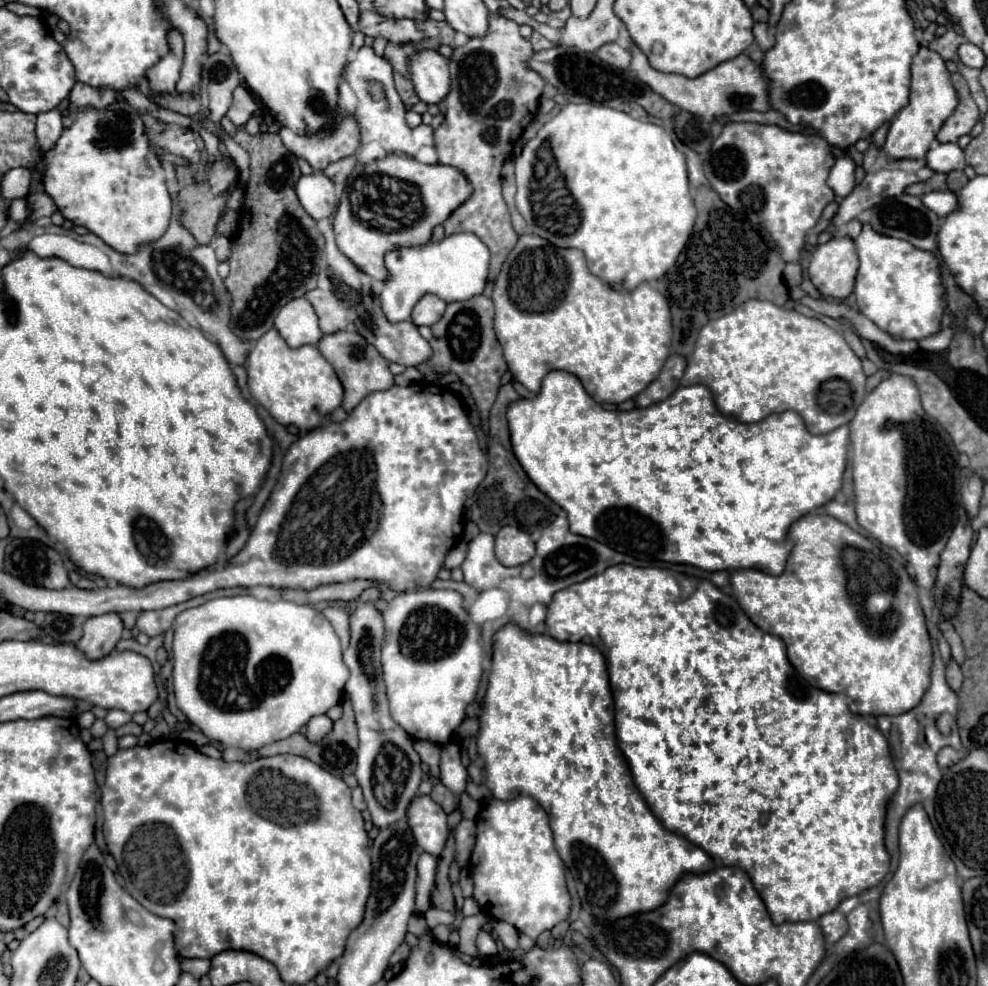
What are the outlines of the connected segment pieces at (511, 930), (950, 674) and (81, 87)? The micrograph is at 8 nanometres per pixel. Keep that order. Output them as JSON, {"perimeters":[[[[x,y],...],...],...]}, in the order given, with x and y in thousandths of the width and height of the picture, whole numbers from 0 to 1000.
{"perimeters":[[[[501,934],[499,936],[499,942],[503,944],[507,956],[513,958],[513,962],[523,962],[523,946],[521,946],[521,940],[517,940],[511,934]]],[[[963,670],[959,674],[959,695],[965,699],[965,701],[971,701],[973,695],[975,695],[975,685],[973,685],[973,678],[967,670]]],[[[76,84],[70,96],[70,113],[84,113],[86,109],[110,109],[118,100],[118,94],[112,90],[94,90],[86,84]]]]}

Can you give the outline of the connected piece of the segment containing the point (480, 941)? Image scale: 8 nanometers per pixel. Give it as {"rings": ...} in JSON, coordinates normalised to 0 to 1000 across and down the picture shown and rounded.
{"rings":[[[485,944],[483,948],[483,962],[489,971],[499,971],[503,967],[503,960],[501,960],[501,954],[497,952],[497,948],[493,944]]]}

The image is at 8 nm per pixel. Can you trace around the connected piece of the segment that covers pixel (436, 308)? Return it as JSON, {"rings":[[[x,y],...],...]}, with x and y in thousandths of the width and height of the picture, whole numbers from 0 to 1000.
{"rings":[[[428,299],[420,309],[416,324],[420,330],[438,330],[448,322],[450,313],[452,307],[448,307],[448,303],[444,303],[442,299]]]}

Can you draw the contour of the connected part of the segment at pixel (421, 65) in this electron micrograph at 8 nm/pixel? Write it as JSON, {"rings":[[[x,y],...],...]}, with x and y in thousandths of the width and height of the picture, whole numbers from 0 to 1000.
{"rings":[[[424,52],[416,58],[416,82],[426,102],[446,104],[456,92],[456,76],[452,72],[452,60],[442,52]]]}

